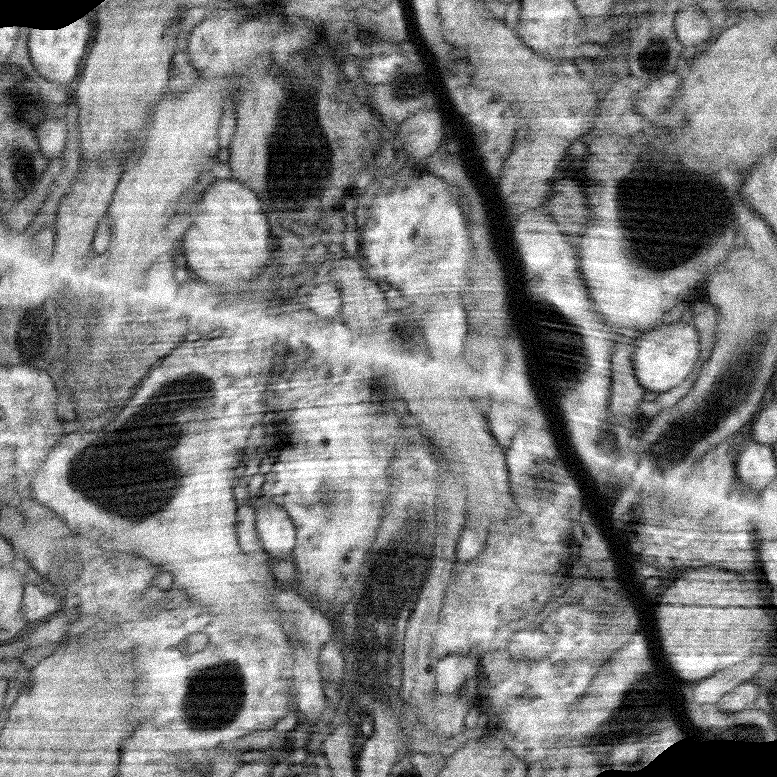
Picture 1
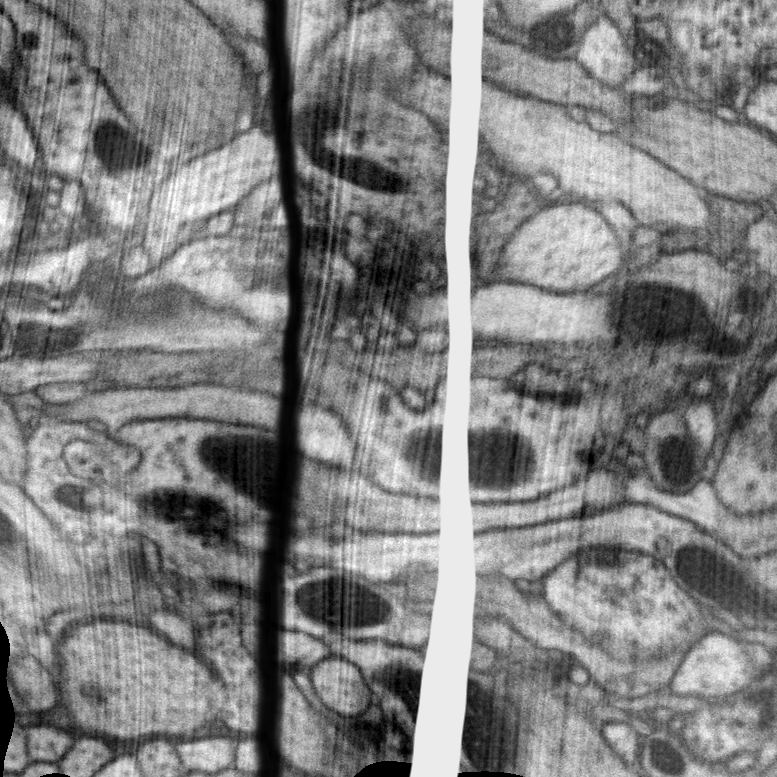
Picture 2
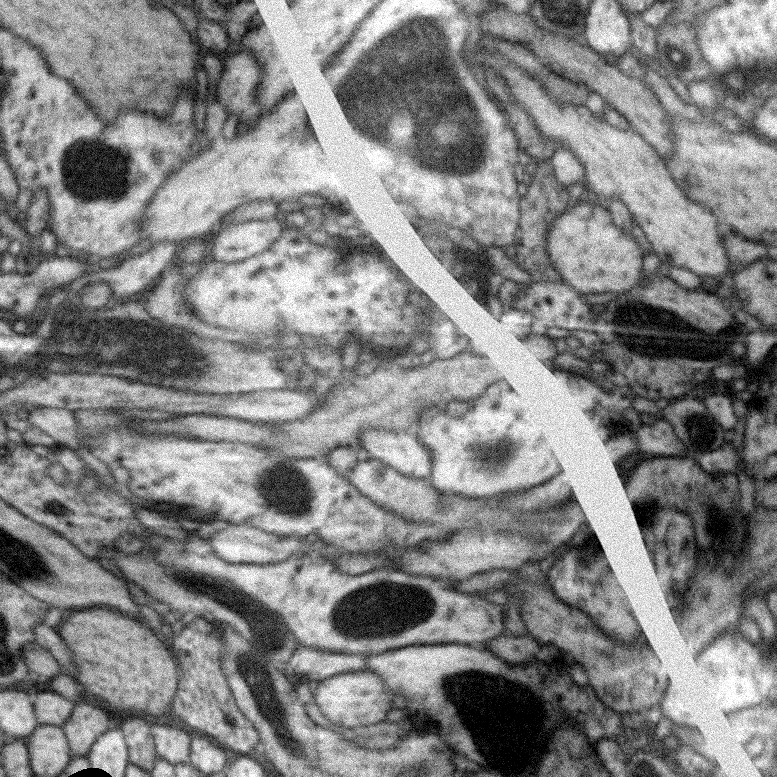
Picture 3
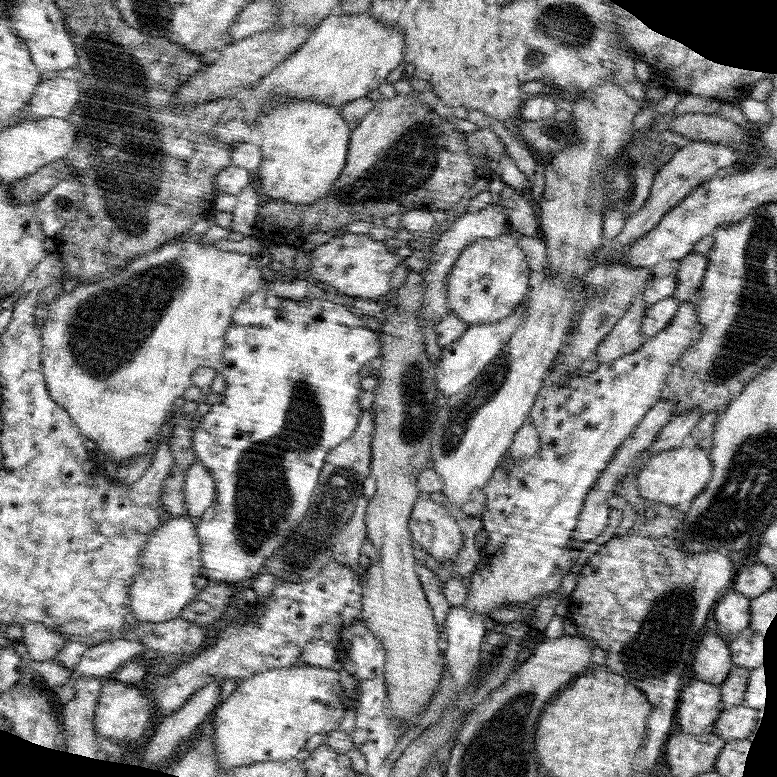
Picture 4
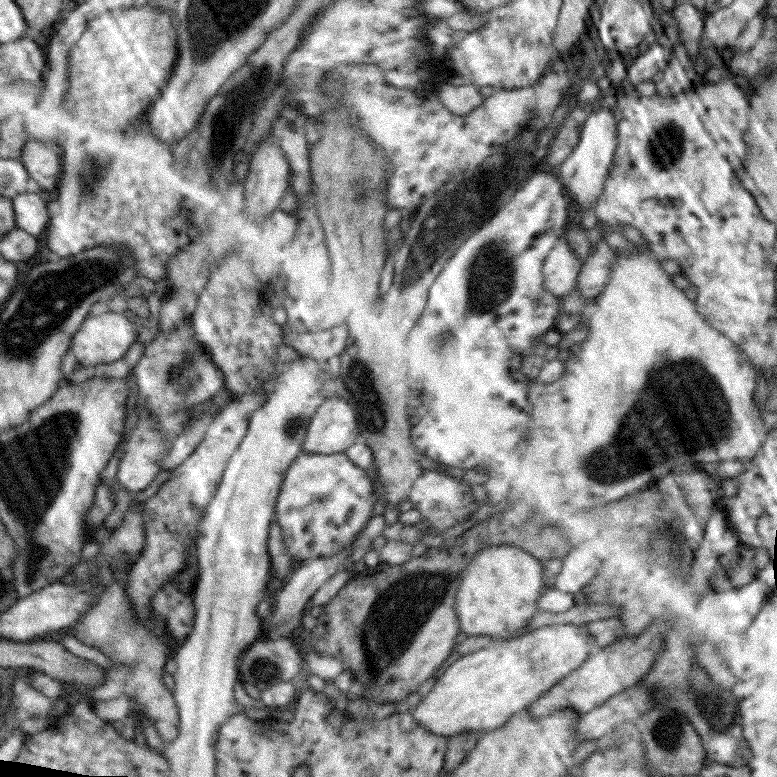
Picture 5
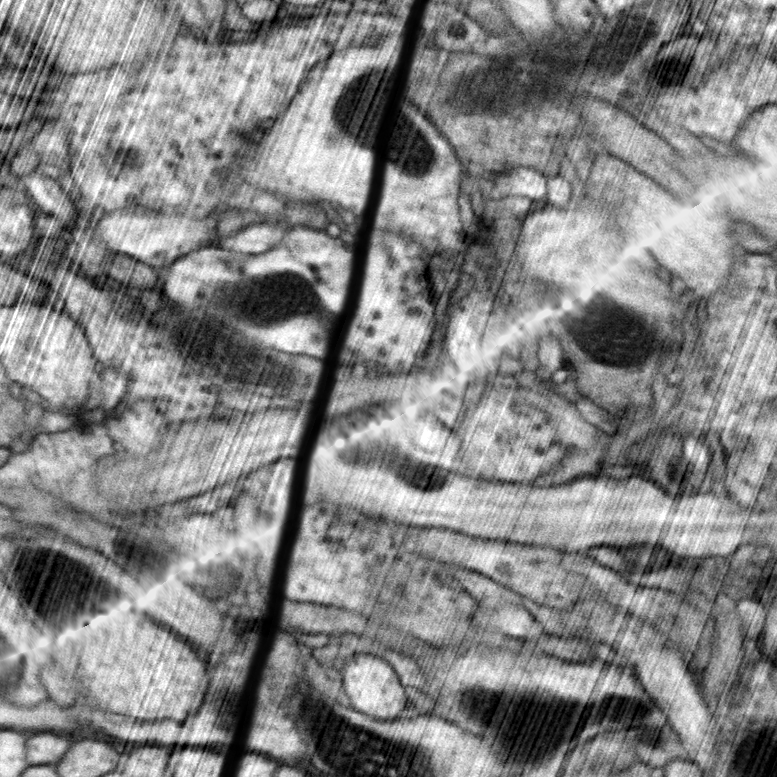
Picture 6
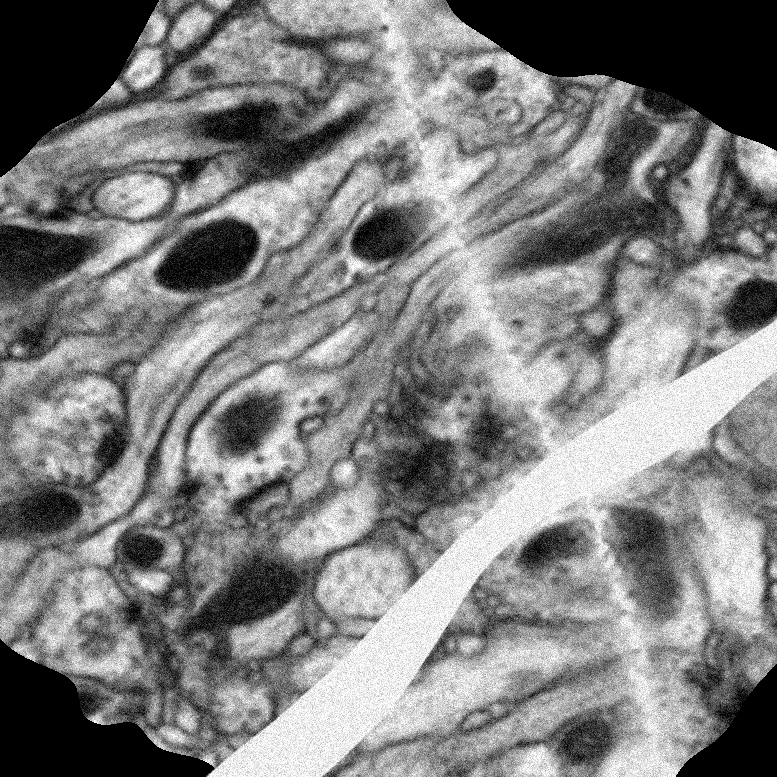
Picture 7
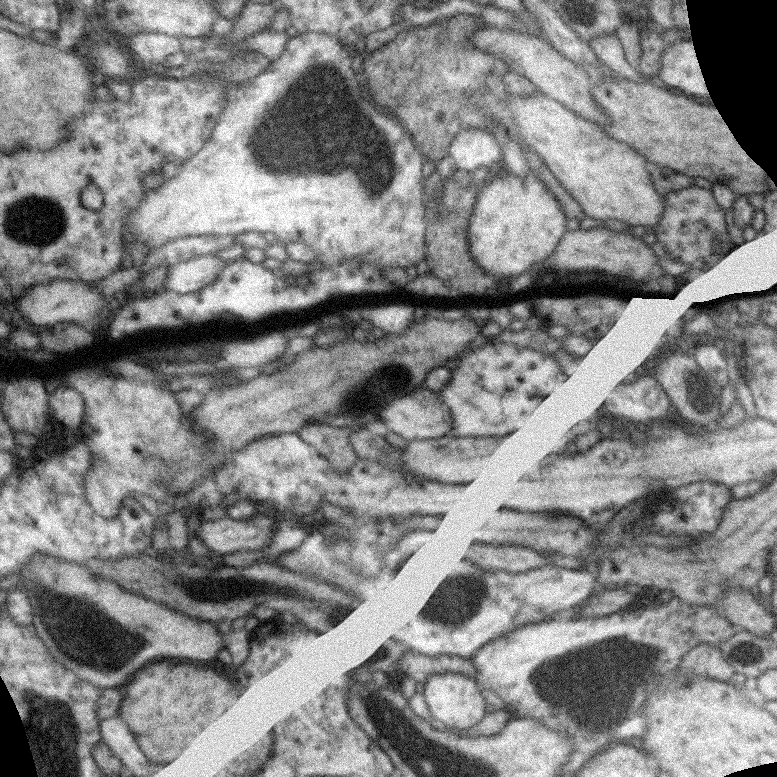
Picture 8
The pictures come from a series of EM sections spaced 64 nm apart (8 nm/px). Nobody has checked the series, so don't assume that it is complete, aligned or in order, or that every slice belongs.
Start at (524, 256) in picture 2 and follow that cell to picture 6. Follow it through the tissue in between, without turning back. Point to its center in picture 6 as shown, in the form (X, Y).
(572, 246)

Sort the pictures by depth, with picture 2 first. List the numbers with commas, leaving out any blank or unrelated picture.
2, 7, 3, 1, 8, 5, 6, 4

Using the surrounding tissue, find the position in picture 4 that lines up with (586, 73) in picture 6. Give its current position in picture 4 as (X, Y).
(134, 99)

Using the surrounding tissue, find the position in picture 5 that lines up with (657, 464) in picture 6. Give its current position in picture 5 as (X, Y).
(269, 651)

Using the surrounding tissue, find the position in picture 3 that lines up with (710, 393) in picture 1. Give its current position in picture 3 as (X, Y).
(307, 741)

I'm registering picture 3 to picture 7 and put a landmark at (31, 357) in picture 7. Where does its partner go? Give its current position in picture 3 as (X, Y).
(578, 661)

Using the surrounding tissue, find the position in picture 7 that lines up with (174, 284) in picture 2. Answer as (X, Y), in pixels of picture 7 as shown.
(576, 259)

